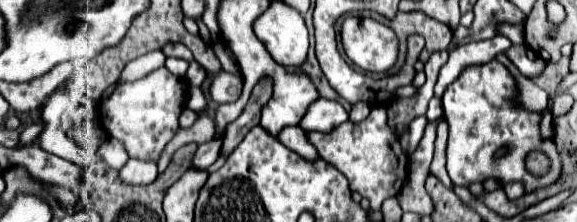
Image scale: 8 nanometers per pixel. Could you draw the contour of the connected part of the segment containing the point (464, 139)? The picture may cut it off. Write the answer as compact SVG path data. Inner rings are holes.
M491 60L483 66L469 66L443 94L445 120L449 124L449 142L447 142L447 172L457 186L469 186L471 182L483 182L487 176L507 182L523 182L525 192L533 192L555 182L553 168L543 176L533 176L525 168L525 158L529 152L547 154L549 162L559 158L553 140L541 140L539 134L539 112L527 112L513 104L515 82L507 68L497 60ZM501 146L509 148L509 154L495 158L495 150Z

